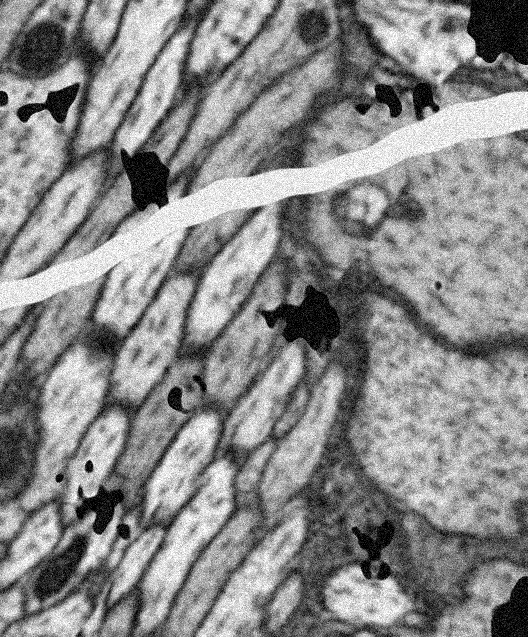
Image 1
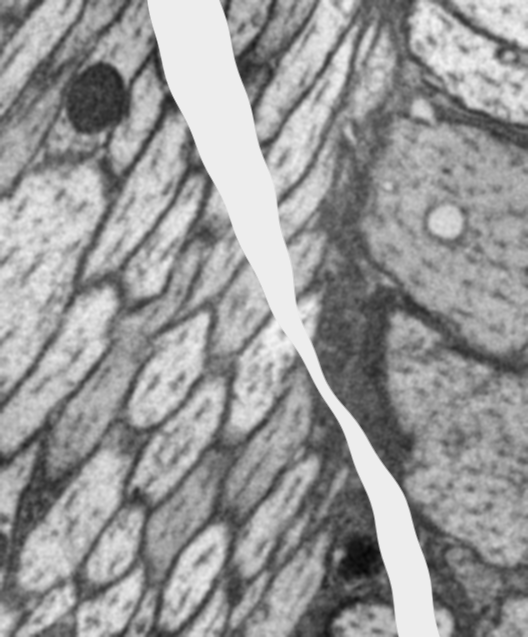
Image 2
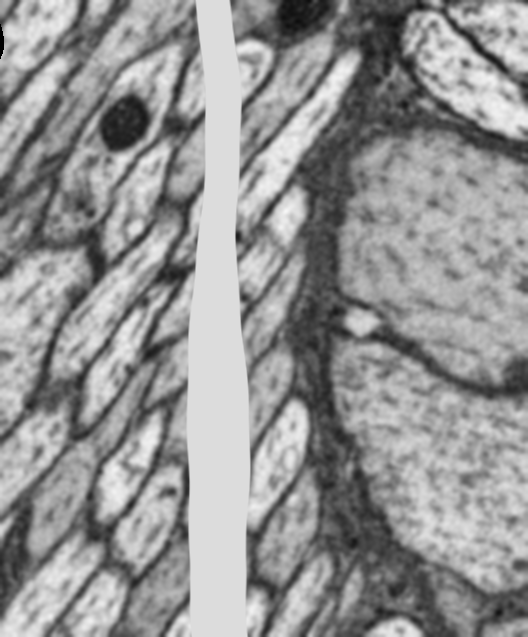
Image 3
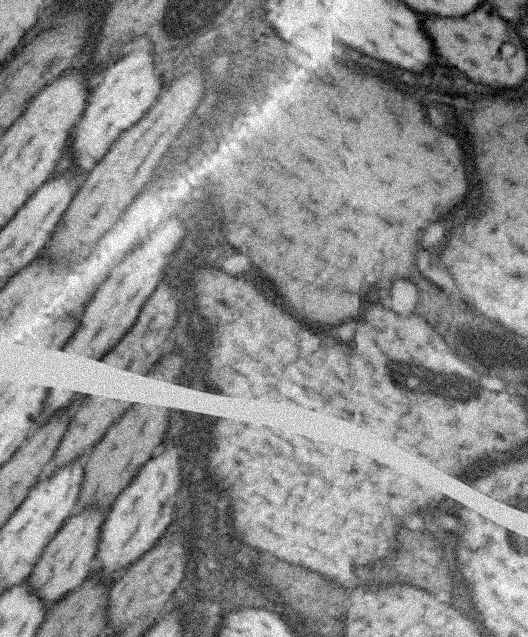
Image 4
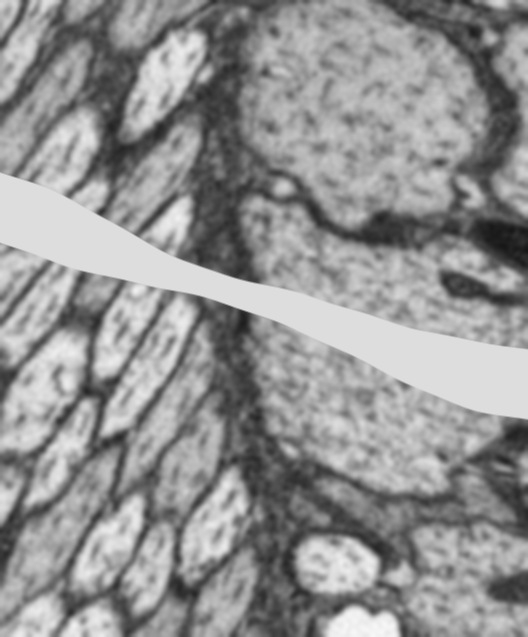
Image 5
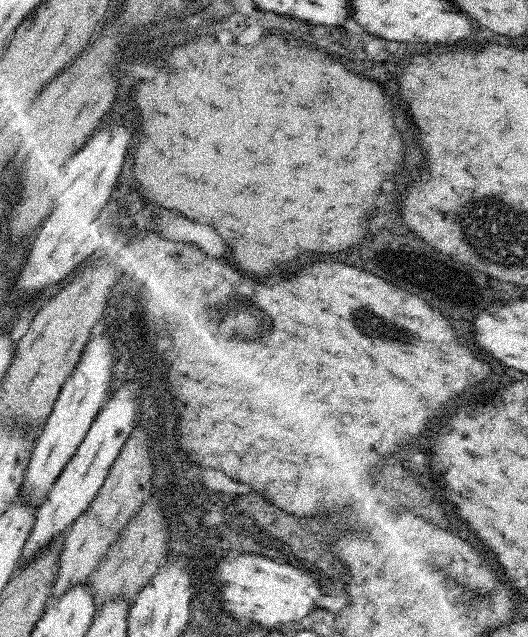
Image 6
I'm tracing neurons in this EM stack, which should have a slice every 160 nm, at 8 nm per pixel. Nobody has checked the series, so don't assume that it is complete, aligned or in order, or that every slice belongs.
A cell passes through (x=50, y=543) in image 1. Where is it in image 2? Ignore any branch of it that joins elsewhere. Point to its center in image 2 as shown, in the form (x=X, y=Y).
(x=64, y=600)

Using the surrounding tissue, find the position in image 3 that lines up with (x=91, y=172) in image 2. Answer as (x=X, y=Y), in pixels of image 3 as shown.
(x=115, y=195)

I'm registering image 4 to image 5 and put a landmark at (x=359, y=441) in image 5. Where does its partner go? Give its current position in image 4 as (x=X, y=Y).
(x=263, y=504)

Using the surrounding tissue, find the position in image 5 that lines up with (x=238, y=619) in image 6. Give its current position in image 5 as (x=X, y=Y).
(x=265, y=588)

